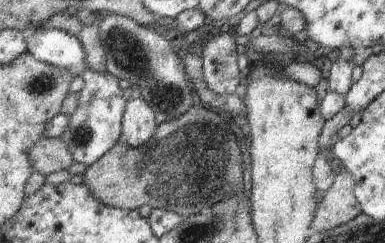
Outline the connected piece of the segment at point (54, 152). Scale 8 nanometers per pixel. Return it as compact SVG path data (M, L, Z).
M42 137L29 152L33 169L45 177L52 172L66 170L74 159L61 138Z

